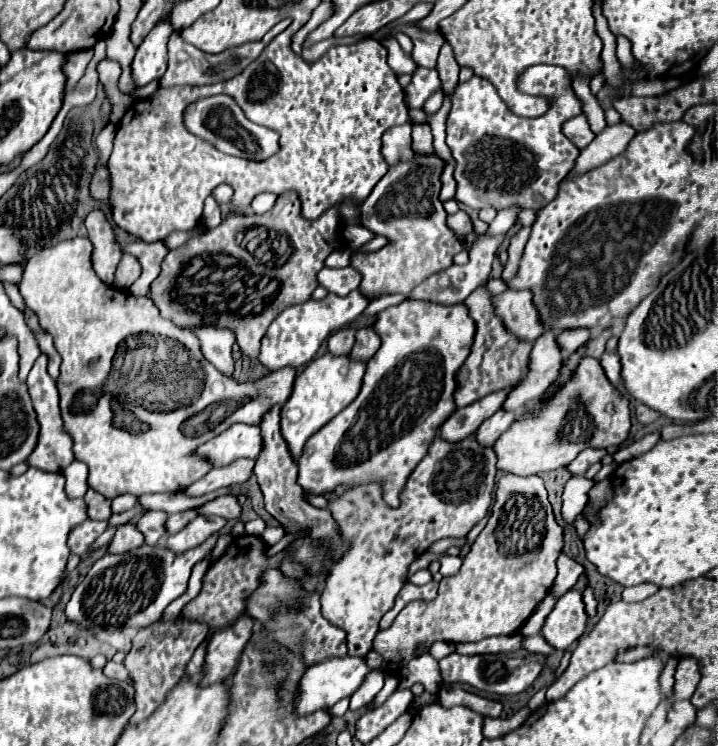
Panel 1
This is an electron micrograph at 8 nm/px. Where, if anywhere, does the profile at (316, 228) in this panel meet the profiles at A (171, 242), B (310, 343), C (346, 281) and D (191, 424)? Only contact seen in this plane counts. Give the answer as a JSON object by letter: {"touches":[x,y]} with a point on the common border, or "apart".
{"A":{"touches":[187,239]},"B":{"touches":[273,320]},"C":{"touches":[317,275]},"D":{"touches":[166,318]}}

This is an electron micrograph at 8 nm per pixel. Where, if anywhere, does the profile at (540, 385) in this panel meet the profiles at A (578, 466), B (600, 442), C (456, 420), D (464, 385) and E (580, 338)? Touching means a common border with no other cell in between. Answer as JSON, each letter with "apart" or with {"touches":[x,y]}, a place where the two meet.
{"A":"apart","B":{"touches":[529,403]},"C":{"touches":[507,397]},"D":{"touches":[528,366]},"E":{"touches":[560,345]}}

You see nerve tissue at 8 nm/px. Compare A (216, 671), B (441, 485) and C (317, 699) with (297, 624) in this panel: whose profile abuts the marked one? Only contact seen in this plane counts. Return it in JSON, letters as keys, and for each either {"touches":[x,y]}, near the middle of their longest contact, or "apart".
{"A":{"touches":[252,617]},"B":{"touches":[331,623]},"C":{"touches":[325,659]}}

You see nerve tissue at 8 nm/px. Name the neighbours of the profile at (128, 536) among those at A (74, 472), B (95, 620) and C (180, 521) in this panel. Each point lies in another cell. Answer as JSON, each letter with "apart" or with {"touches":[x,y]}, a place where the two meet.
{"A":"apart","B":{"touches":[125,552]},"C":"apart"}

